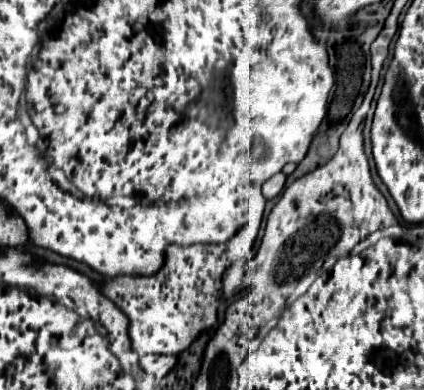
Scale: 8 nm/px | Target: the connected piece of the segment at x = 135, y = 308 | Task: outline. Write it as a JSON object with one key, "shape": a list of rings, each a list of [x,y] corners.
{"shape":[[[253,207],[253,215],[247,219],[247,225],[223,245],[189,245],[167,247],[165,265],[159,273],[151,277],[115,277],[107,279],[101,291],[117,303],[117,307],[129,317],[129,335],[133,349],[139,355],[179,355],[185,351],[201,331],[211,329],[217,323],[219,297],[223,287],[223,277],[227,267],[235,259],[251,257],[253,245],[259,233],[263,217],[263,207]]]}

